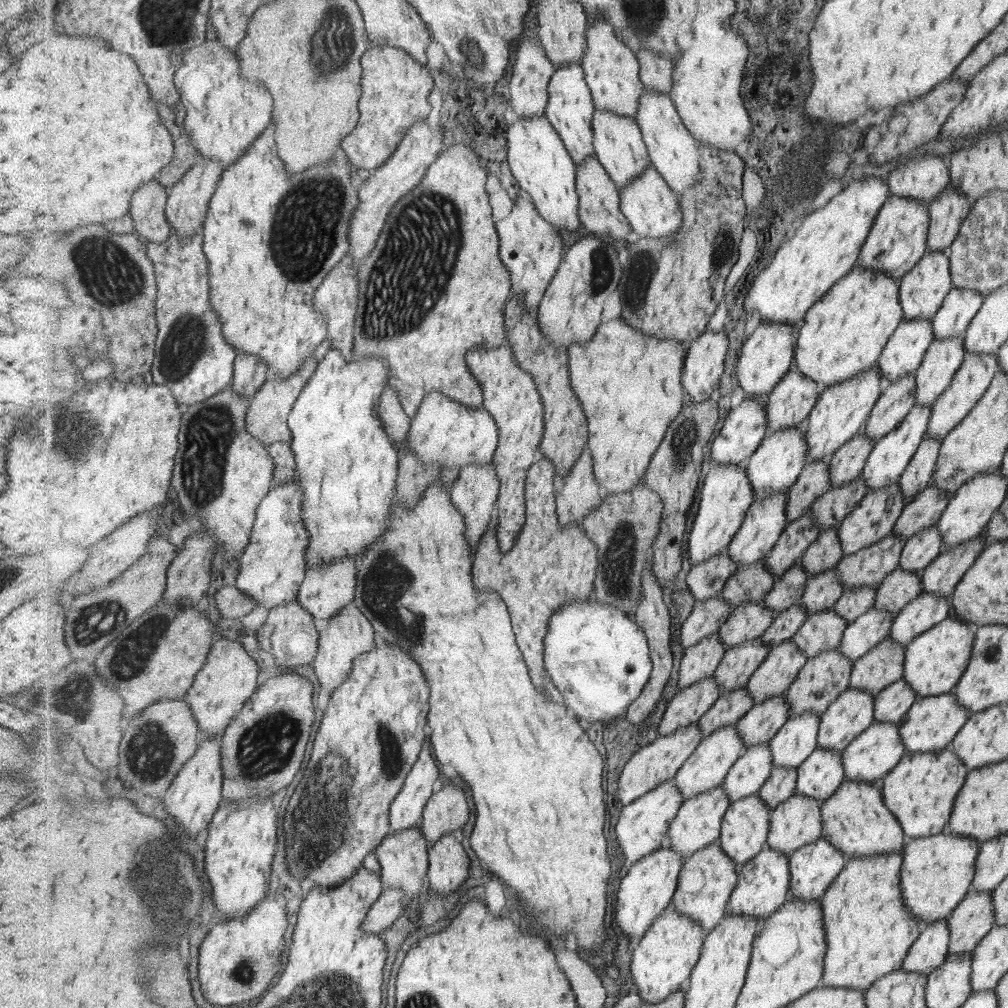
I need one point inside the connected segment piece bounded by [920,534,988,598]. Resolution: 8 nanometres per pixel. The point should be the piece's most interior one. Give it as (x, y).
(940, 576)

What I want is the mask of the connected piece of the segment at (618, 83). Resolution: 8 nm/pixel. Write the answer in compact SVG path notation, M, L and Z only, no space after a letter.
M607 21L590 24L586 39L588 47L581 63L586 70L587 84L594 95L594 105L597 109L633 117L636 120L639 103L646 88L640 77L638 55L619 38L615 28Z

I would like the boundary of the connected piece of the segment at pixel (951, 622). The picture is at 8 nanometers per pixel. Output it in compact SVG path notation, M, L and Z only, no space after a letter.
M947 618L906 644L902 679L913 687L916 696L939 696L951 692L958 684L973 653L976 627L971 623Z

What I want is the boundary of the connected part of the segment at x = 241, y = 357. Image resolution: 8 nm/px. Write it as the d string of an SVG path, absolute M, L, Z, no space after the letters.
M238 353L231 385L235 394L251 399L262 389L269 377L269 366L259 355Z

